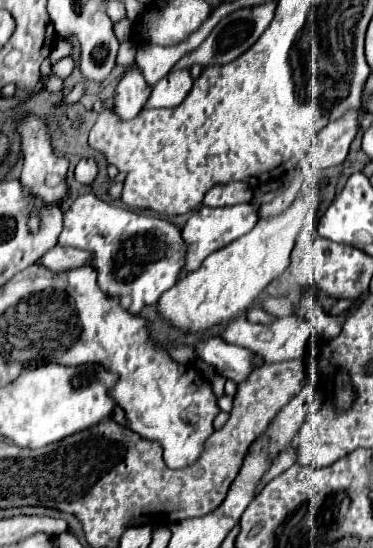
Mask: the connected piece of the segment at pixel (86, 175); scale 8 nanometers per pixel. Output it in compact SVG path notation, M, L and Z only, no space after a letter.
M92 157L90 159L80 159L80 163L76 165L76 181L82 183L82 185L92 185L96 175L98 175L96 161Z

